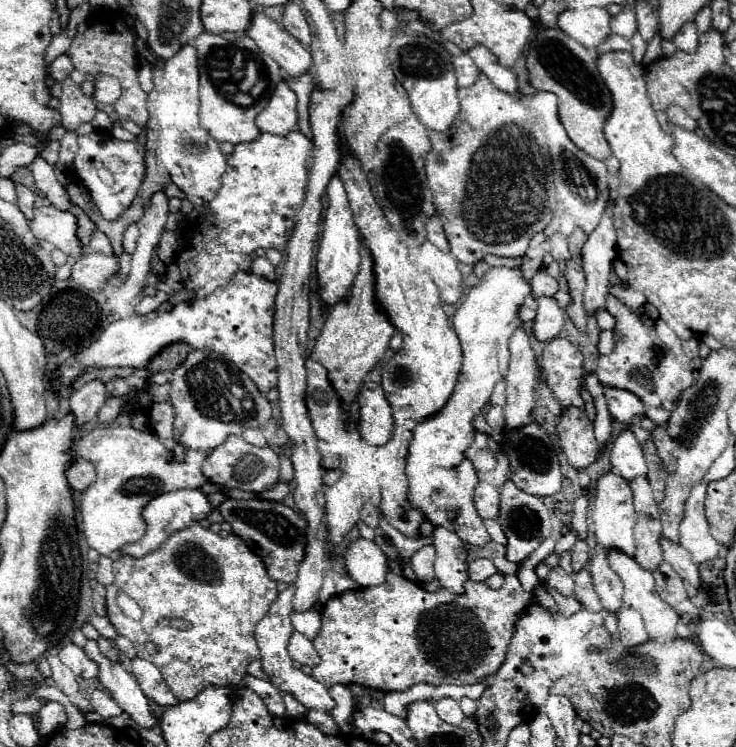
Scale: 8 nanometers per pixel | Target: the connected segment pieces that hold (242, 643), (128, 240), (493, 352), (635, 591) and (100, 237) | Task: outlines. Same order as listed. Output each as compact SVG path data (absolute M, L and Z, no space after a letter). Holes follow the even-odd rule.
M191 523L145 557L123 555L113 563L113 571L115 580L107 587L107 617L119 630L117 636L131 641L136 657L159 667L178 702L195 699L207 685L241 685L247 665L259 659L255 625L267 615L273 599L277 599L277 583L269 579L263 559L249 551L241 537L235 533L221 537L199 523ZM173 619L185 621L187 627L173 627L169 623Z
M133 223L133 225L129 225L129 229L125 231L125 239L123 239L123 249L125 249L127 253L133 253L133 251L135 251L137 237L139 237L139 227L137 227L137 223Z
M491 267L483 279L471 287L467 293L465 301L457 307L453 315L453 327L455 333L461 339L463 347L463 367L459 373L459 381L455 385L453 395L449 397L447 405L427 421L419 423L413 431L413 441L409 445L409 455L407 455L407 477L411 483L411 493L409 501L413 507L421 509L427 513L427 519L433 525L453 529L453 523L447 517L447 507L449 505L435 505L431 497L423 493L419 487L419 479L427 475L433 467L443 467L443 469L455 469L465 453L465 447L473 443L475 427L473 427L473 417L481 413L485 403L489 401L489 395L493 393L493 385L501 381L507 373L509 367L509 337L513 331L521 325L519 321L519 305L525 301L525 297L531 293L529 281L523 279L523 271L519 267Z
M607 551L607 559L609 559L611 569L619 575L619 579L625 585L625 591L623 591L625 605L641 613L641 617L645 621L645 629L649 633L649 639L653 639L657 643L673 643L677 639L675 627L677 627L677 621L679 621L679 613L657 595L651 571L641 569L633 557L629 557L629 555L621 553L621 551Z
M95 231L95 235L93 235L89 247L91 247L93 251L97 251L97 253L113 255L113 247L111 247L111 243L109 243L109 237L107 237L105 233L101 233L101 231Z

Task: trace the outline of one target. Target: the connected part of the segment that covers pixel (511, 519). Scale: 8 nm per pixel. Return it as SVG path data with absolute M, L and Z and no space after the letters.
M511 479L505 481L505 485L501 487L501 507L499 507L499 519L497 519L509 539L507 543L507 559L521 563L525 561L549 535L551 535L551 517L549 511L543 503L541 497L529 495L521 489L515 487L515 483Z

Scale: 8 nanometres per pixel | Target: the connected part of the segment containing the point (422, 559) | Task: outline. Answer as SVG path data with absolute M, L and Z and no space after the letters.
M425 545L425 547L421 547L421 549L411 557L413 571L415 571L415 575L417 575L417 579L419 579L421 583L427 583L427 581L433 581L433 579L435 579L435 573L433 573L433 561L435 561L433 545Z

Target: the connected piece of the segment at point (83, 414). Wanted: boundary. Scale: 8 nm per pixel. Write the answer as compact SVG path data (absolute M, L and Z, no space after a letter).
M95 379L71 393L69 411L75 413L77 425L83 425L89 421L89 417L95 417L99 413L105 401L107 401L107 387L103 381Z

